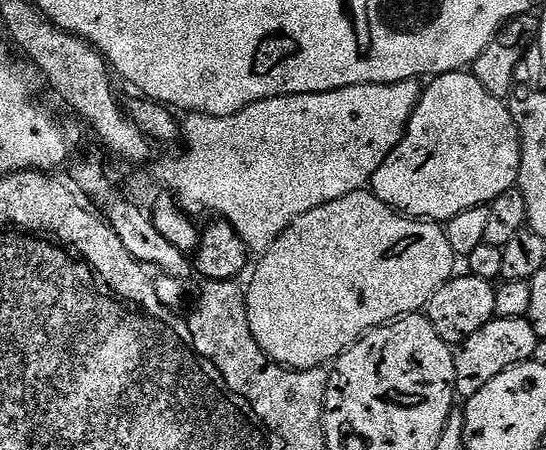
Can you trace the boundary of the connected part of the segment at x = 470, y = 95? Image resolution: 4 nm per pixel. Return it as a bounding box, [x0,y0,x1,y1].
[369,70,523,221]

